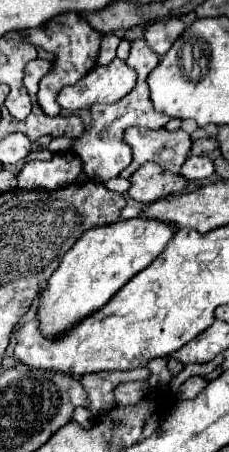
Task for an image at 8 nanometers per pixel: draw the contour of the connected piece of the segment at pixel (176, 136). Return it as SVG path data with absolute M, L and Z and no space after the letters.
M129 127L125 131L125 141L133 151L133 161L121 173L123 179L129 179L147 161L165 165L163 167L165 171L179 173L191 149L191 137L183 129L167 131L167 129Z

